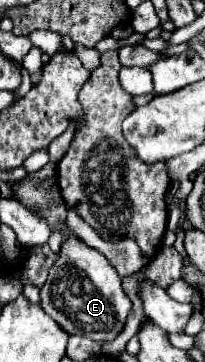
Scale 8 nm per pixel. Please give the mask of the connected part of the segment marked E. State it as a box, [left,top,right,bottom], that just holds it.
[40,238,132,342]

